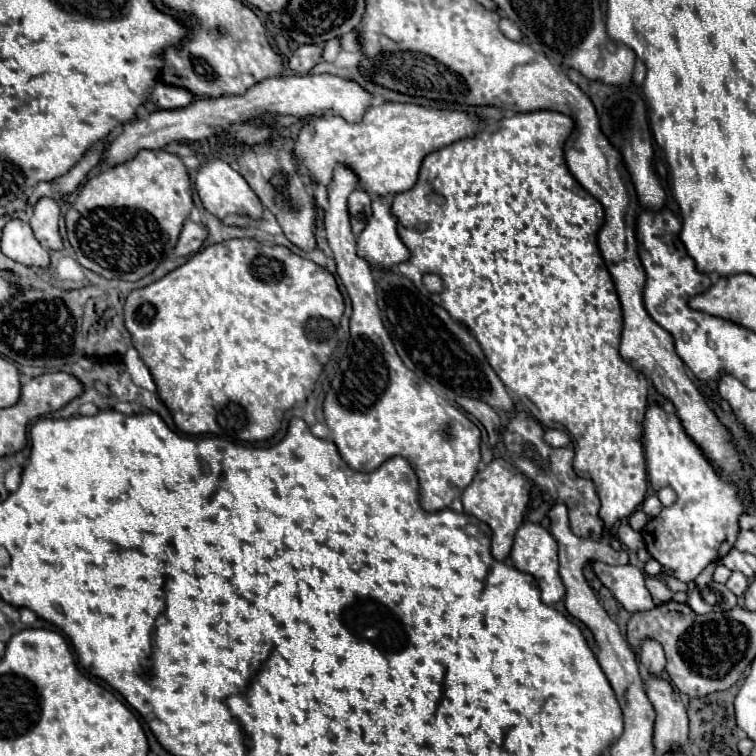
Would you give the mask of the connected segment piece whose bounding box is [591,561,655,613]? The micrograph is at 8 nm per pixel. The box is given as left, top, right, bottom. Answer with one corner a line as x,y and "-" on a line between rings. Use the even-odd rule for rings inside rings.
591,563
599,581
613,593
613,597
631,613
653,609
655,603
645,587
645,574
632,564
607,565

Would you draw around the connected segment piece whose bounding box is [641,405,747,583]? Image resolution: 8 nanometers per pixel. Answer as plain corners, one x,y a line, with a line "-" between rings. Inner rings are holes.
649,405
643,421
643,445
651,487
655,491
673,487
677,493
675,505
665,507
661,515
643,527
643,541
653,559
671,569
679,581
691,583
709,563
729,553
739,533
739,517
747,511
747,505
737,485
719,475
701,447
685,433
675,413
665,413
659,405

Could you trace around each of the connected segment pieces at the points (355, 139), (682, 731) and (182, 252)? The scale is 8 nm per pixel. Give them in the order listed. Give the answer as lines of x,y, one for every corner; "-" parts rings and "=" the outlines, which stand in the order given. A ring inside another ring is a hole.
383,103
367,109
359,123
347,123
341,117
313,117
303,125
293,157
307,169
313,183
329,185
337,165
349,167
359,177
359,189
369,195
395,195
409,191
425,155
451,145
453,141
475,135
477,117
461,111
443,111
433,107
=
647,675
645,685
647,697
657,713
653,729
653,745
657,755
665,753
665,749
679,749
687,745
687,713
679,693
669,681
657,675
=
187,221
181,229
181,235
179,235
179,241
175,245
175,255
177,257
187,257
187,255
193,255
195,251
199,251
199,247
203,245
207,237
207,229
197,225
197,223
191,223

